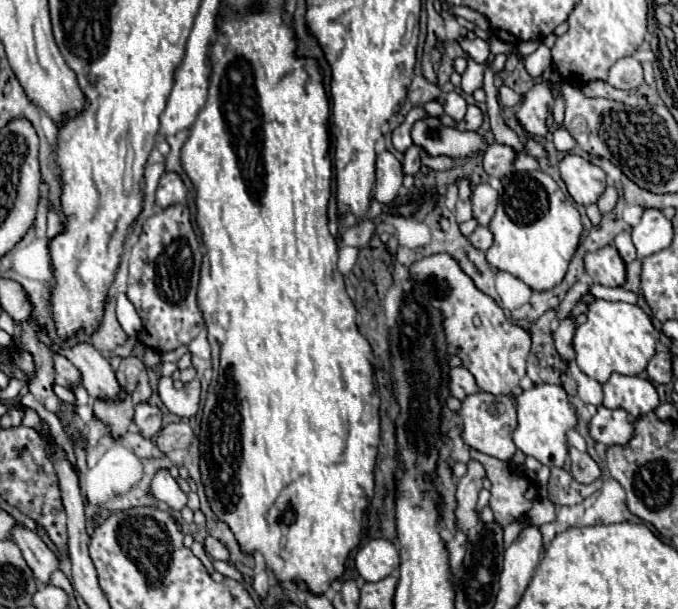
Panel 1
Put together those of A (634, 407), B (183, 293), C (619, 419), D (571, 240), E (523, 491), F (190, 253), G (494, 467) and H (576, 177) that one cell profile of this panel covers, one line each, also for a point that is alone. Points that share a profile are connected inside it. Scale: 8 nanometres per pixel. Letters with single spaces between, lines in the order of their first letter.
A
B F
C
D
E G
H

